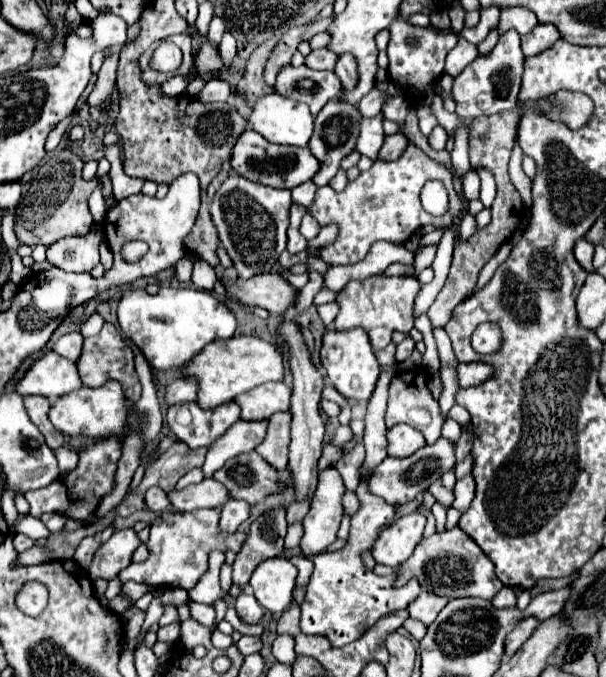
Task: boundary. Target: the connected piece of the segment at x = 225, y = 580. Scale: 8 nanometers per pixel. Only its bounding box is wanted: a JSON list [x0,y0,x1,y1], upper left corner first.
[220,562,232,595]

